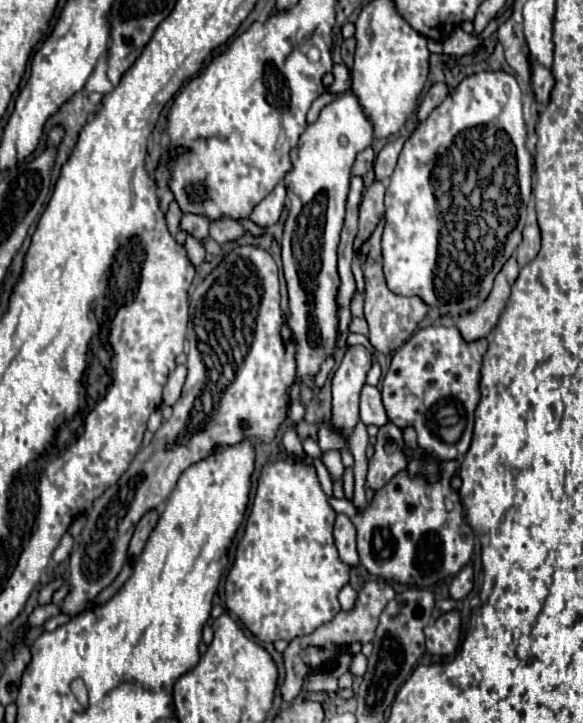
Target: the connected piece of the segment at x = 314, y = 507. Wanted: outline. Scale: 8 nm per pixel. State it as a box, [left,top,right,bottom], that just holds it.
[225,460,349,642]

